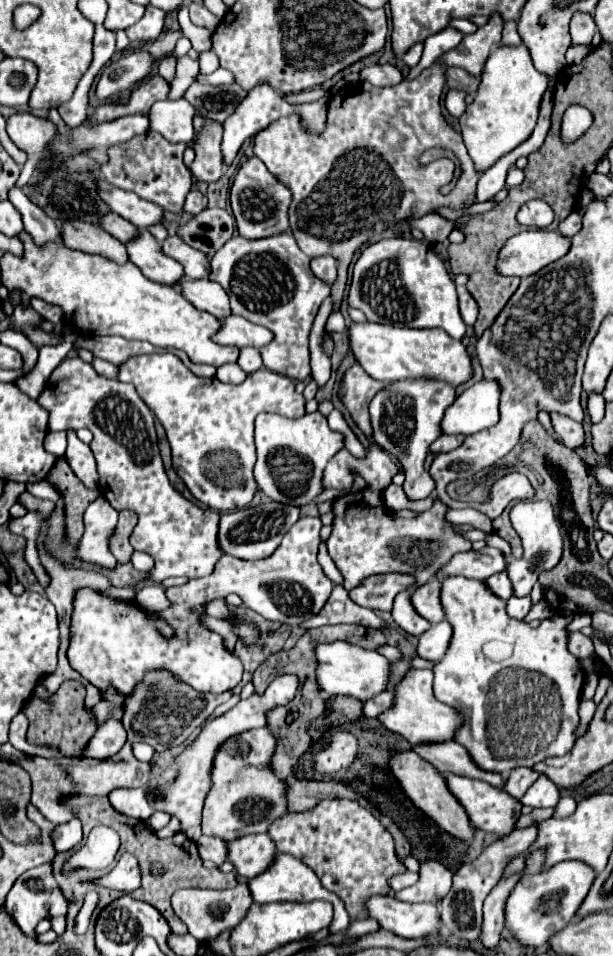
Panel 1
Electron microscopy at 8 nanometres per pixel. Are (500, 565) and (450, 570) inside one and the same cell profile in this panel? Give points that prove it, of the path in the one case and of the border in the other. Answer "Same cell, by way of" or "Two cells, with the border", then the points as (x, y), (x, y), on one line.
Same cell, by way of (470, 565)

